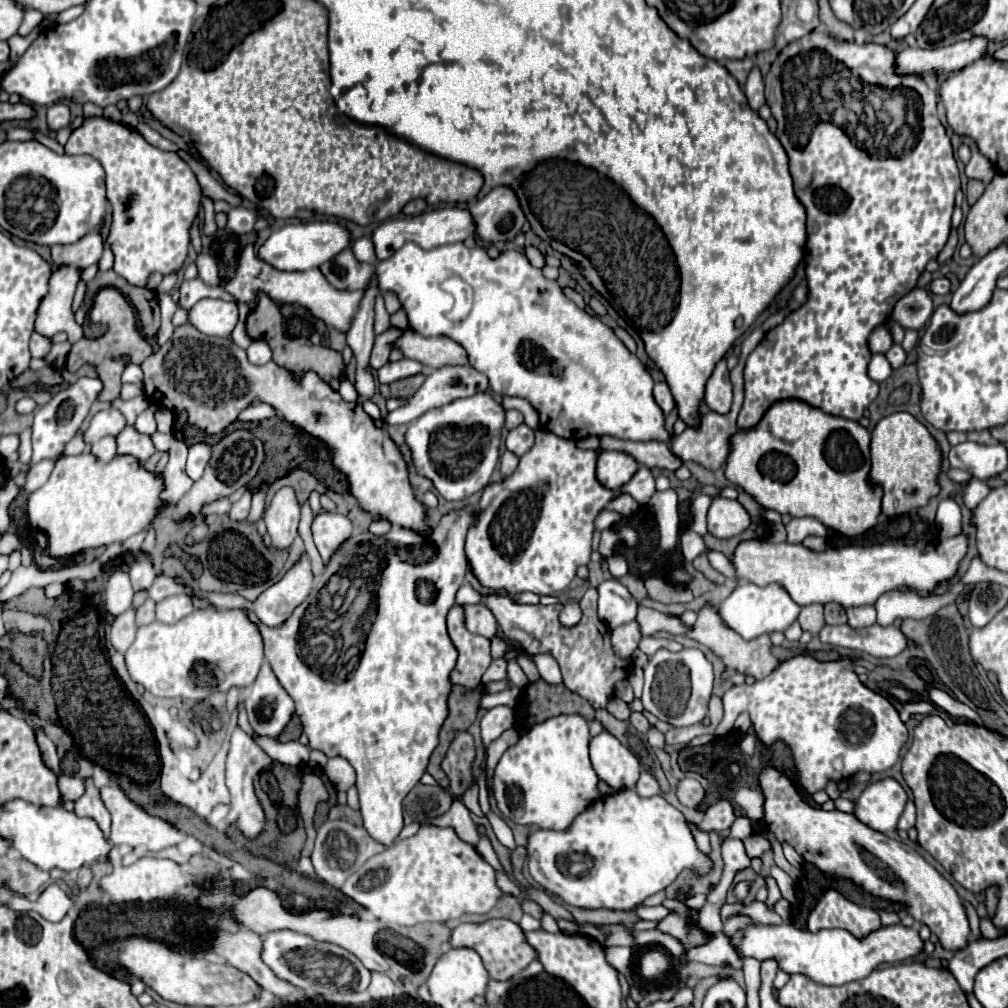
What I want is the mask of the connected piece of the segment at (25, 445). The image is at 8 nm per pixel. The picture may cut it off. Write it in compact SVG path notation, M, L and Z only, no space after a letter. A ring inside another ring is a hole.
M23 430L21 434L21 446L19 446L19 460L23 464L29 464L31 462L31 430Z

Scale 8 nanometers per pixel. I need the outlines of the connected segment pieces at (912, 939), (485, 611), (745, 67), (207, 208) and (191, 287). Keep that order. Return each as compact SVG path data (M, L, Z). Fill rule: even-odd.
M751 924L745 932L737 932L731 938L731 944L743 958L747 956L753 956L757 960L775 958L781 970L789 974L805 974L813 982L831 986L861 980L881 962L901 962L905 958L915 958L923 952L923 940L919 932L903 924L879 928L877 932L871 932L863 940L857 940L853 934L841 928L819 930L811 934L809 930L799 930L791 924L779 924L779 926Z
M467 604L465 608L465 626L473 634L481 634L485 638L493 638L499 630L499 624L489 608L479 604Z
M743 58L743 60L725 60L723 66L737 78L737 82L743 86L747 80L747 74L751 72L751 68L755 66L755 62L751 58Z
M203 196L203 200L201 200L201 204L203 204L203 224L202 231L209 237L214 237L214 234L217 230L217 226L215 224L215 210L214 210L214 202L209 198L209 196Z
M199 278L185 280L179 290L181 290L179 306L185 310L189 310L193 304L197 304L199 298L225 298L226 301L234 301L233 296L225 292L221 286L207 286Z

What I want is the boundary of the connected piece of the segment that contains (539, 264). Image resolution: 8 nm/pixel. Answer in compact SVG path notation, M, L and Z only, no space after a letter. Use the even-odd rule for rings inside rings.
M526 246L524 249L524 253L526 253L527 259L531 263L532 266L542 269L545 265L545 257L543 254L534 246Z

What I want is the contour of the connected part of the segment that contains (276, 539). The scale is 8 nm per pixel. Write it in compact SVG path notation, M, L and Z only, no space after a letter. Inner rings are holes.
M291 486L281 488L273 496L271 504L265 510L263 520L267 524L267 534L271 536L273 546L289 548L293 538L297 536L297 524L299 524L299 502Z

